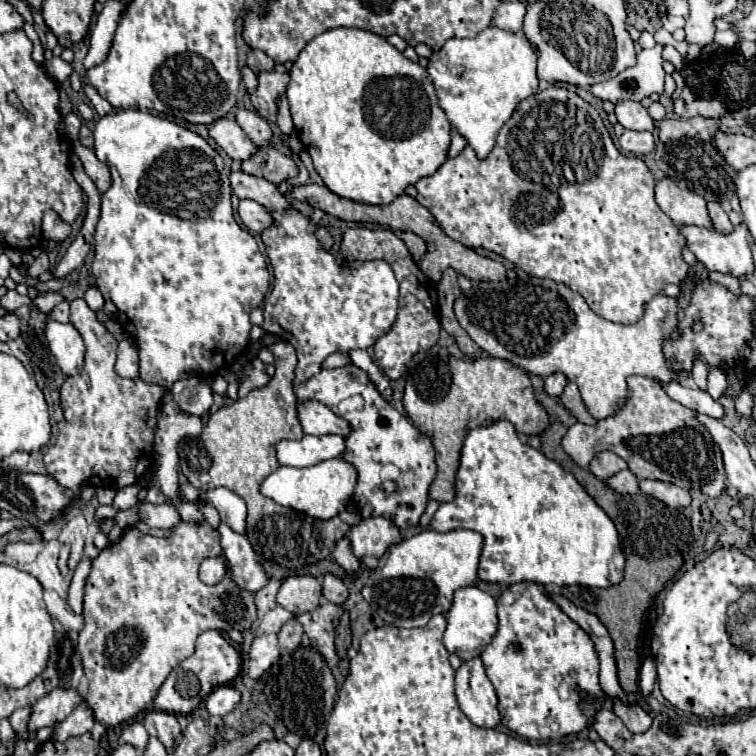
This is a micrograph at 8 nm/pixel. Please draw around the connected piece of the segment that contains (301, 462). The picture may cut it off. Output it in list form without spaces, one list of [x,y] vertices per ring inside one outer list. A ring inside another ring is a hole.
[[[326,434],[326,436],[304,436],[302,440],[280,440],[276,444],[278,462],[284,466],[306,468],[322,460],[338,458],[344,452],[344,438]]]

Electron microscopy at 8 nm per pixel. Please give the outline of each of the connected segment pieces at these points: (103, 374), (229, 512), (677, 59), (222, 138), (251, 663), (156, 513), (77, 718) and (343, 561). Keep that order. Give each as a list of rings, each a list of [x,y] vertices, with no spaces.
[[[76,298],[70,302],[70,322],[76,326],[76,330],[82,334],[86,344],[86,358],[84,366],[78,376],[66,378],[62,390],[60,390],[60,402],[64,420],[58,424],[58,440],[56,444],[44,454],[44,464],[50,476],[56,478],[62,486],[70,490],[78,490],[82,484],[90,486],[106,486],[106,488],[124,488],[130,484],[136,484],[136,480],[150,468],[154,462],[154,430],[156,430],[156,402],[160,406],[160,398],[164,394],[162,386],[154,386],[148,382],[142,382],[138,378],[120,378],[114,370],[116,362],[116,350],[118,342],[116,338],[106,330],[106,326],[96,318],[96,312],[88,308],[84,298]]]
[[[190,482],[178,486],[178,500],[180,502],[192,502],[192,504],[210,504],[218,510],[220,520],[228,522],[228,526],[244,534],[246,526],[246,504],[240,496],[236,496],[228,488],[214,488],[214,490],[200,490],[192,486]]]
[[[664,46],[664,52],[662,52],[662,58],[664,60],[668,60],[668,62],[672,62],[674,64],[674,68],[676,70],[680,70],[682,66],[684,66],[684,58],[672,48],[672,46]]]
[[[232,118],[216,120],[208,128],[208,134],[234,160],[246,160],[256,150],[256,144],[242,132],[242,128]]]
[[[276,634],[256,636],[252,646],[250,646],[250,652],[248,652],[246,674],[250,678],[262,676],[278,660],[278,656],[280,656],[280,652],[278,652],[278,638],[276,638]]]
[[[146,488],[140,490],[138,498],[140,498],[140,520],[144,524],[148,524],[150,528],[172,528],[180,522],[180,514],[174,508],[174,504],[170,504],[170,502],[164,502],[162,506],[148,504],[144,500],[146,498]]]
[[[82,702],[64,722],[60,722],[54,730],[54,738],[58,742],[64,742],[68,738],[74,738],[74,736],[82,736],[86,732],[90,732],[94,726],[94,718],[90,714],[90,708],[86,706],[86,702]]]
[[[345,537],[342,540],[338,540],[338,542],[334,542],[332,558],[346,570],[346,574],[354,574],[358,570],[358,566],[360,566],[360,560],[352,554],[350,542]]]

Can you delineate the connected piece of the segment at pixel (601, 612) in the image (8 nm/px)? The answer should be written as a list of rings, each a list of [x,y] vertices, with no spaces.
[[[550,424],[548,430],[540,436],[542,440],[542,452],[560,462],[564,470],[570,470],[578,482],[586,488],[586,492],[598,502],[598,506],[614,520],[616,530],[622,540],[622,550],[626,556],[626,568],[624,568],[624,578],[620,584],[614,588],[586,588],[586,586],[564,586],[562,594],[576,606],[590,610],[600,618],[600,622],[608,628],[612,640],[614,640],[614,650],[616,650],[616,666],[618,666],[618,680],[624,692],[636,692],[638,690],[638,670],[640,670],[640,660],[636,652],[636,634],[642,628],[642,616],[648,610],[652,598],[666,586],[668,580],[674,578],[674,574],[682,566],[682,554],[678,550],[680,538],[684,530],[688,528],[688,520],[684,514],[678,510],[668,508],[666,504],[658,502],[654,496],[648,494],[620,494],[608,488],[600,478],[596,478],[590,470],[580,468],[564,450],[560,444],[560,438],[566,434],[564,424]]]

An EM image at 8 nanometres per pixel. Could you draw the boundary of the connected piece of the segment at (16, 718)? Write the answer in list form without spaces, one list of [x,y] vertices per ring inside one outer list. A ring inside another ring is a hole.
[[[22,706],[22,708],[16,708],[12,714],[10,714],[10,724],[16,732],[18,738],[32,738],[32,734],[36,732],[30,732],[28,730],[28,722],[30,722],[30,714],[32,714],[32,706]]]

